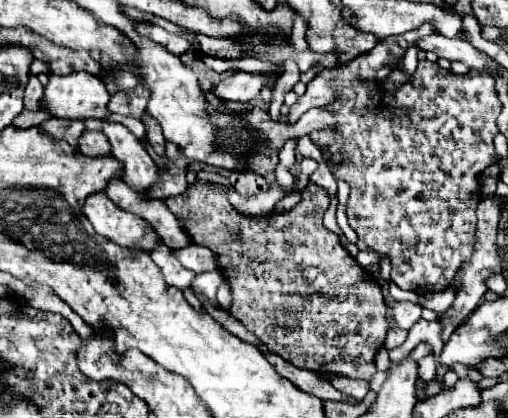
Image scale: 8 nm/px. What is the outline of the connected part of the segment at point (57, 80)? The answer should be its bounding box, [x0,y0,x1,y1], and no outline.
[43,73,111,119]

